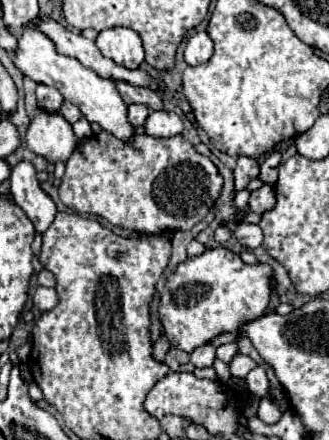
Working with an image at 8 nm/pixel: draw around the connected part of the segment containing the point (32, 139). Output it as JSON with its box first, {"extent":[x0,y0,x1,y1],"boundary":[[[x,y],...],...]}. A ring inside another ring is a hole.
{"extent":[27,109,77,163],"boundary":[[[37,109],[27,129],[27,145],[49,163],[67,163],[77,147],[77,137],[59,113],[45,113],[43,109]]]}

